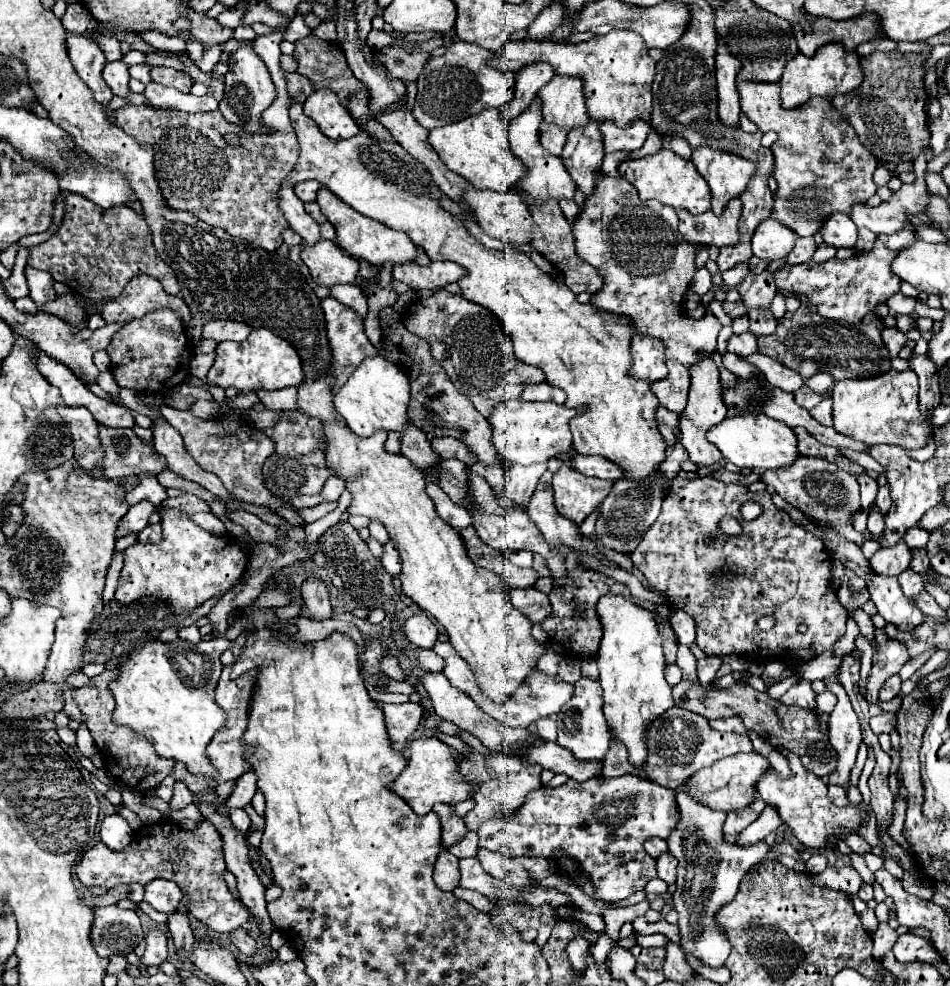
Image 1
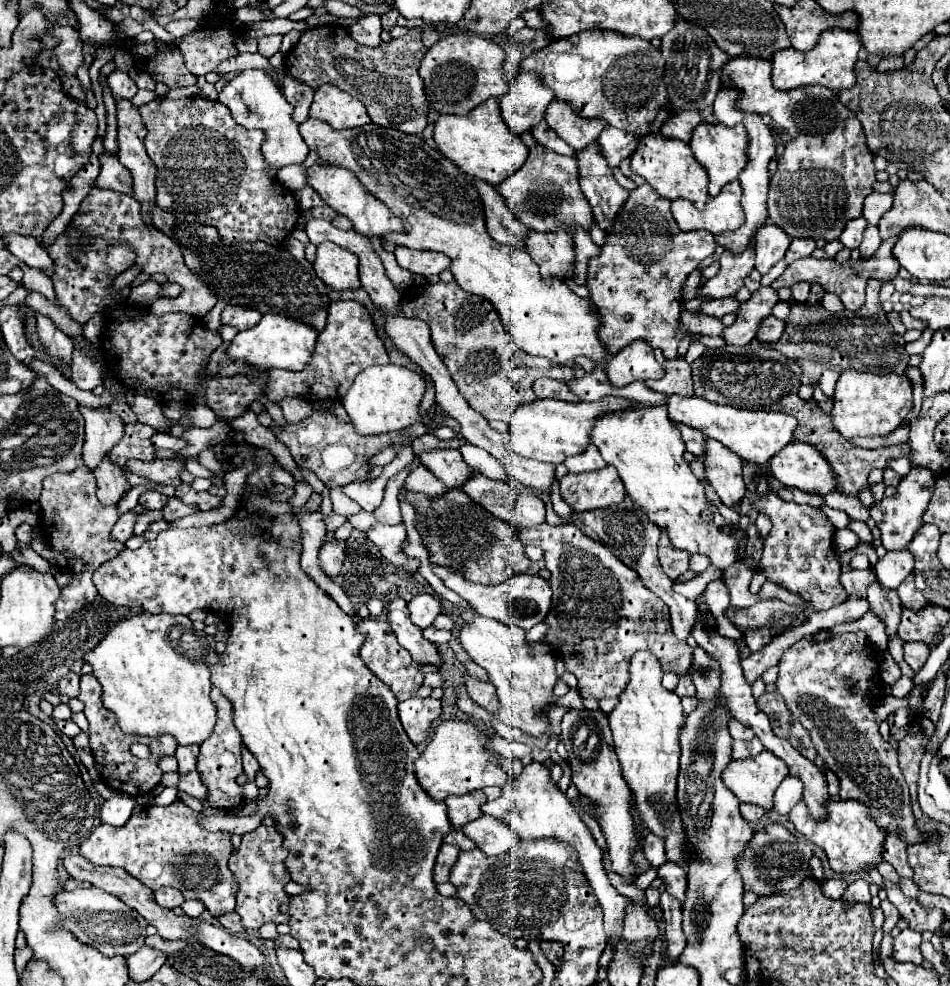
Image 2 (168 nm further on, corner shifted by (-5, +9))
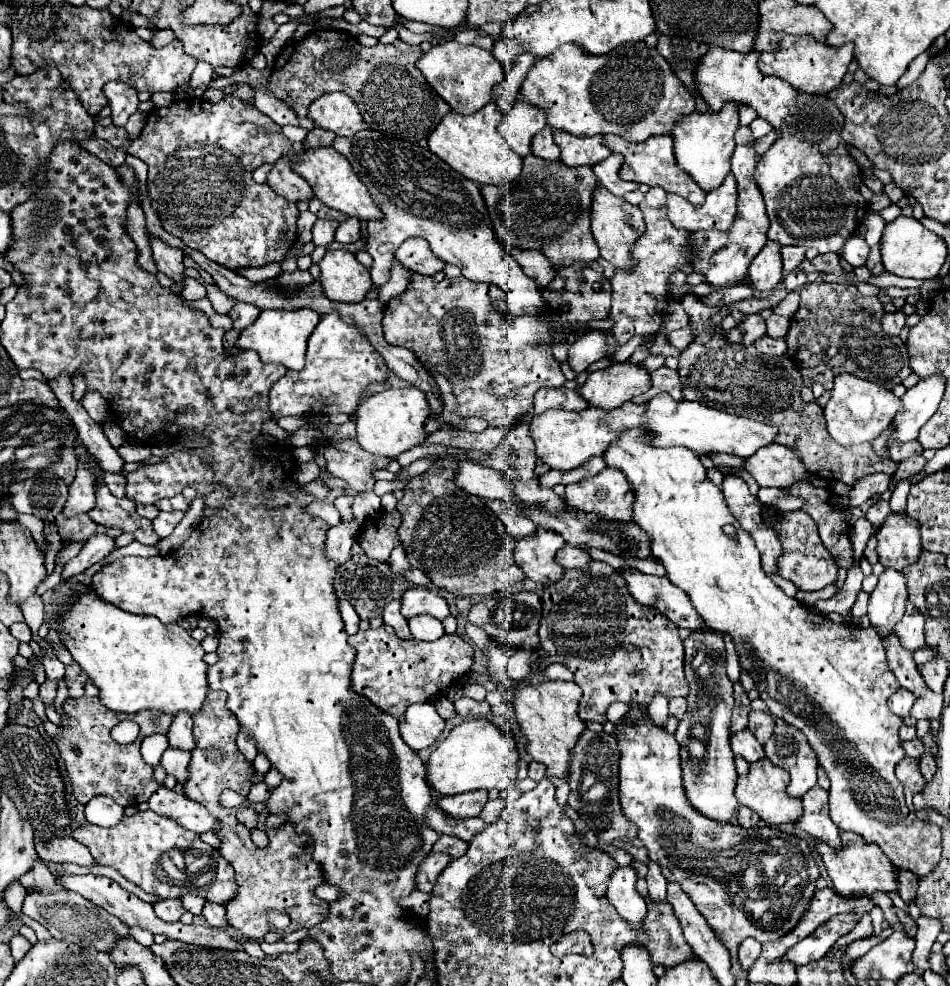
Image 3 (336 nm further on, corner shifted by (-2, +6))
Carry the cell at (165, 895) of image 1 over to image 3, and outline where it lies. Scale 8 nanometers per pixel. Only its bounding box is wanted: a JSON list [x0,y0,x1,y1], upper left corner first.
[155,898,185,922]

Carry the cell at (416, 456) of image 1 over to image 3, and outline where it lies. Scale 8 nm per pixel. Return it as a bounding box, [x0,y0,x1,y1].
[455,460,515,500]

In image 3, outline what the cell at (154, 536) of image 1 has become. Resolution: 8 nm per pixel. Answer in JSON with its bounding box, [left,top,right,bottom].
[89,484,159,546]

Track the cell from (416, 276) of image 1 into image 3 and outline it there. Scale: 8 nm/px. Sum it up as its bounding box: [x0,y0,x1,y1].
[395,238,445,276]

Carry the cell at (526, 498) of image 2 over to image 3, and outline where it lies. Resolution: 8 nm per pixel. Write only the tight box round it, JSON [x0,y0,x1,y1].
[515,528,565,586]

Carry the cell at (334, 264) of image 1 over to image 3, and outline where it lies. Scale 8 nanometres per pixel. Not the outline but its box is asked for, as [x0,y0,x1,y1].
[319,250,373,302]

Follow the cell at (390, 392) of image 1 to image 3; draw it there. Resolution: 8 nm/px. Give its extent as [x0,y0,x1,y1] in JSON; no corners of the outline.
[355,388,431,458]

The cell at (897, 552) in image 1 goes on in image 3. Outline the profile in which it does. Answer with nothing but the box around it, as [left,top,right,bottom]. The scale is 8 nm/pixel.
[867,568,907,638]

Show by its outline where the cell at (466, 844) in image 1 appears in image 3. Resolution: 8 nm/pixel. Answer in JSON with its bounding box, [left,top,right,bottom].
[433,834,467,858]

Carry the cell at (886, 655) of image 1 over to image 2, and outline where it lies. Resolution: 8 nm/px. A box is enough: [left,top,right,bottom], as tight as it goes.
[904,643,930,671]

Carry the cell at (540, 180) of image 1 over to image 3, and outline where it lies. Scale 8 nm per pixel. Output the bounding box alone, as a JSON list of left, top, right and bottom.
[481,156,599,268]

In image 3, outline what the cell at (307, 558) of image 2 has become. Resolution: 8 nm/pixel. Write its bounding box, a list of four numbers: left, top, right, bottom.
[339,602,359,634]

